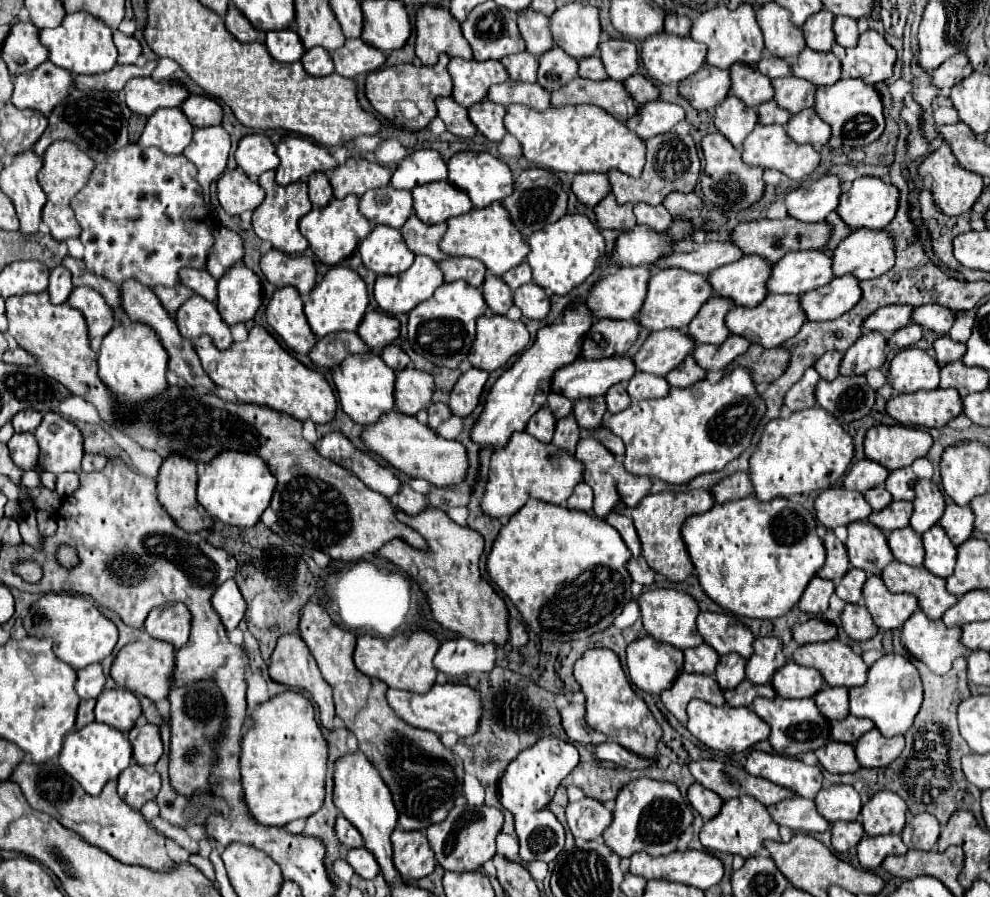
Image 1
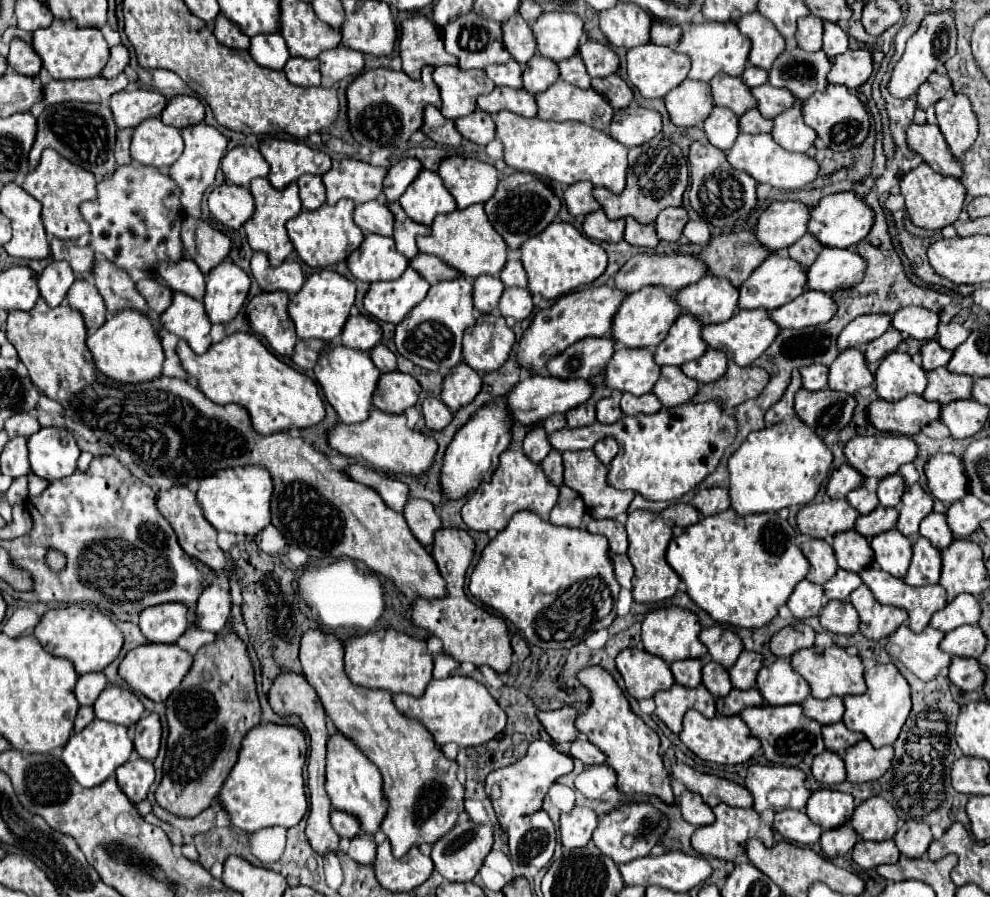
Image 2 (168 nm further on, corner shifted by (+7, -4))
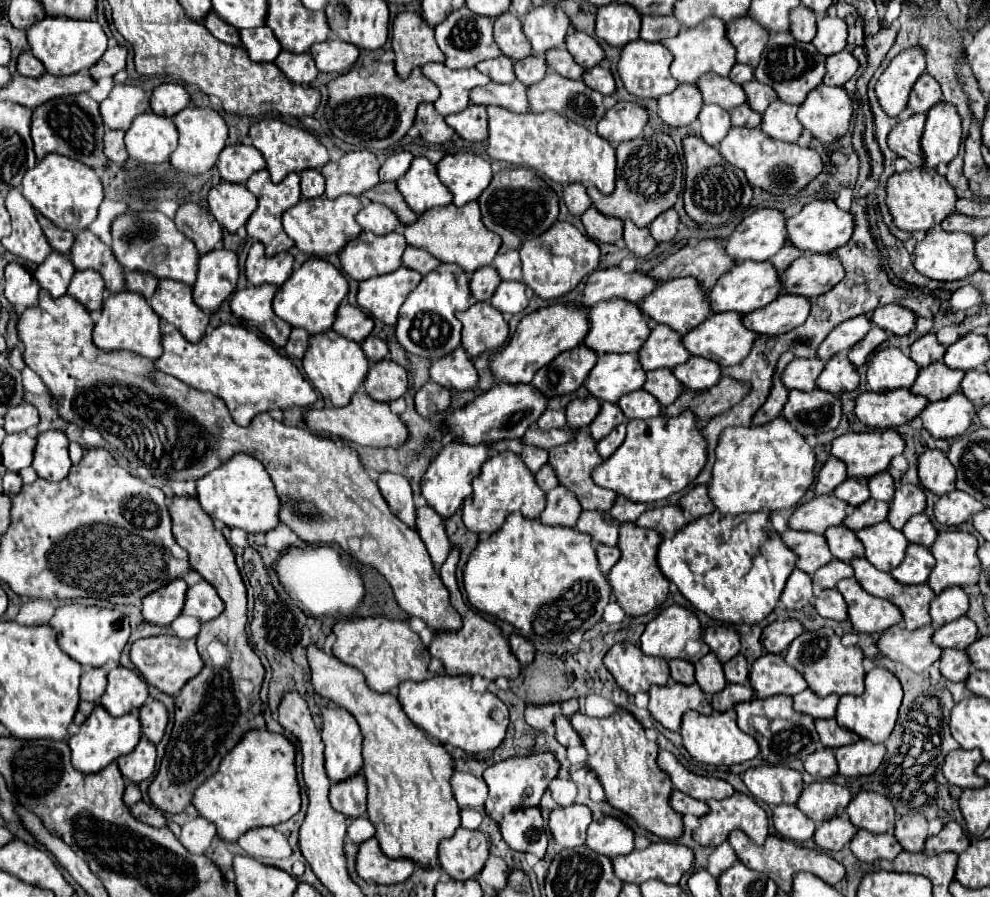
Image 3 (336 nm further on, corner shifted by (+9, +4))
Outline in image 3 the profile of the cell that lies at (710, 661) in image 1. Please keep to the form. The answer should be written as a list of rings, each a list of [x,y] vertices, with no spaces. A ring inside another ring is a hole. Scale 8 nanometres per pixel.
[[[672,659],[670,663],[670,675],[674,681],[684,683],[684,685],[692,685],[694,683],[694,665],[688,661],[680,661],[680,659]]]

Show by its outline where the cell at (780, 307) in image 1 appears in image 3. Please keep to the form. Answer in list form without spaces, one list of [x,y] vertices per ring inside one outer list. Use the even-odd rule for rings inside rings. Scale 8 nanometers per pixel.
[[[712,313],[712,317],[708,317],[696,329],[688,331],[682,341],[684,341],[684,347],[692,355],[700,355],[700,357],[712,359],[720,367],[730,367],[730,365],[740,363],[750,353],[756,337],[758,337],[758,333],[754,333],[752,329],[744,327],[740,313]]]

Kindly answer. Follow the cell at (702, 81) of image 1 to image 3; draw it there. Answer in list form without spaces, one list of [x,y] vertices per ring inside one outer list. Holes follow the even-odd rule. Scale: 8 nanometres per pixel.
[[[682,83],[676,91],[658,99],[658,115],[666,125],[690,125],[702,109],[702,93],[696,83]]]

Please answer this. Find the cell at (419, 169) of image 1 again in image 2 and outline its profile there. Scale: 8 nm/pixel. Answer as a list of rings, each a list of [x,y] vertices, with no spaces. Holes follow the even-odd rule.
[[[402,159],[388,169],[384,177],[384,195],[388,201],[398,201],[398,197],[406,191],[406,187],[418,177],[422,165],[418,159]]]

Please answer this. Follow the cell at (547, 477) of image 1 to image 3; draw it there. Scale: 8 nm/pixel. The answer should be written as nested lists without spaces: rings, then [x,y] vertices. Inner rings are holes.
[[[502,451],[496,457],[488,459],[480,475],[472,483],[472,487],[474,491],[472,491],[472,497],[462,507],[462,517],[464,517],[464,525],[476,533],[498,531],[504,519],[514,511],[520,511],[524,517],[536,519],[546,507],[546,493],[538,487],[534,475],[524,465],[522,457],[512,451]]]

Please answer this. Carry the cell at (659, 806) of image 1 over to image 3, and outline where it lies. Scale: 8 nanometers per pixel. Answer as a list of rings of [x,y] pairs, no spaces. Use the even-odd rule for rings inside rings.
[[[604,815],[600,821],[592,821],[588,827],[586,845],[606,857],[628,855],[634,849],[634,831],[624,821]]]

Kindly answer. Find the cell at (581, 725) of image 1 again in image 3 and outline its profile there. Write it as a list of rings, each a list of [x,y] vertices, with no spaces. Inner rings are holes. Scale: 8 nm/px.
[[[552,703],[552,705],[528,705],[526,711],[524,711],[528,725],[532,725],[538,731],[548,731],[554,725],[556,715],[560,715],[560,713],[562,713],[562,709],[560,709],[558,703]]]

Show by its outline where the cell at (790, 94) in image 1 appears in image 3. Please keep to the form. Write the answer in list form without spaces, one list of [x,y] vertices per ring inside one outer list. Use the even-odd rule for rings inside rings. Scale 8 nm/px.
[[[752,79],[752,81],[748,81],[748,85],[742,85],[742,87],[744,87],[746,95],[748,95],[748,105],[752,109],[756,109],[758,113],[764,113],[770,103],[778,101],[776,91],[772,87],[768,87],[768,85],[760,83],[760,81]]]

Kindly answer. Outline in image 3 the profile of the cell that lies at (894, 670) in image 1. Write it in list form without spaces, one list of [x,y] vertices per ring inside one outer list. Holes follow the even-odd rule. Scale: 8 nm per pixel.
[[[874,667],[866,673],[866,691],[862,695],[858,697],[842,695],[840,697],[836,721],[840,727],[850,729],[864,739],[870,739],[872,743],[884,743],[896,725],[900,703],[902,703],[902,685],[898,677],[884,667]]]

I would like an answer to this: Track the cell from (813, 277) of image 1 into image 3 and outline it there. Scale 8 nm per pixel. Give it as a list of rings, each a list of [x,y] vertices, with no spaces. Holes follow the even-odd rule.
[[[738,261],[732,271],[728,271],[716,287],[710,289],[710,301],[714,313],[724,313],[724,311],[738,311],[742,315],[752,313],[768,303],[772,303],[778,295],[782,293],[782,281],[776,271],[776,267],[770,261]]]

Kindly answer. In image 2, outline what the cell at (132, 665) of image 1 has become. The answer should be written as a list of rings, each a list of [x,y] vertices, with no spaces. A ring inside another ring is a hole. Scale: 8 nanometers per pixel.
[[[146,643],[128,651],[128,655],[120,663],[120,677],[134,691],[146,695],[148,699],[166,701],[190,671],[192,661],[194,657],[188,651],[182,651],[176,643]]]

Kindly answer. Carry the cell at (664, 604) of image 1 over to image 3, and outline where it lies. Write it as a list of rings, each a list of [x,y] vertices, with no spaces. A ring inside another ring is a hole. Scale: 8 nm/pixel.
[[[670,605],[666,609],[662,609],[644,629],[642,637],[640,637],[640,649],[646,655],[654,655],[654,657],[662,657],[662,659],[684,659],[690,663],[700,661],[706,653],[710,653],[708,645],[702,641],[702,627],[698,617],[682,607],[682,605]]]

